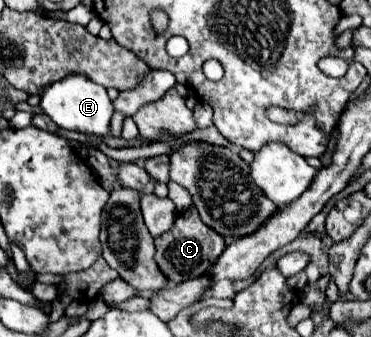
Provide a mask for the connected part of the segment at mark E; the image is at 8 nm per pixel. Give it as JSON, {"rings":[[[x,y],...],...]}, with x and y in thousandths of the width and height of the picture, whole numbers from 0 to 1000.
{"rings":[[[181,226],[164,243],[137,249],[111,279],[111,320],[116,332],[175,386],[224,392],[224,398],[261,398],[261,404],[299,404],[299,344],[310,332],[288,267],[267,249],[251,249],[229,226]]]}

